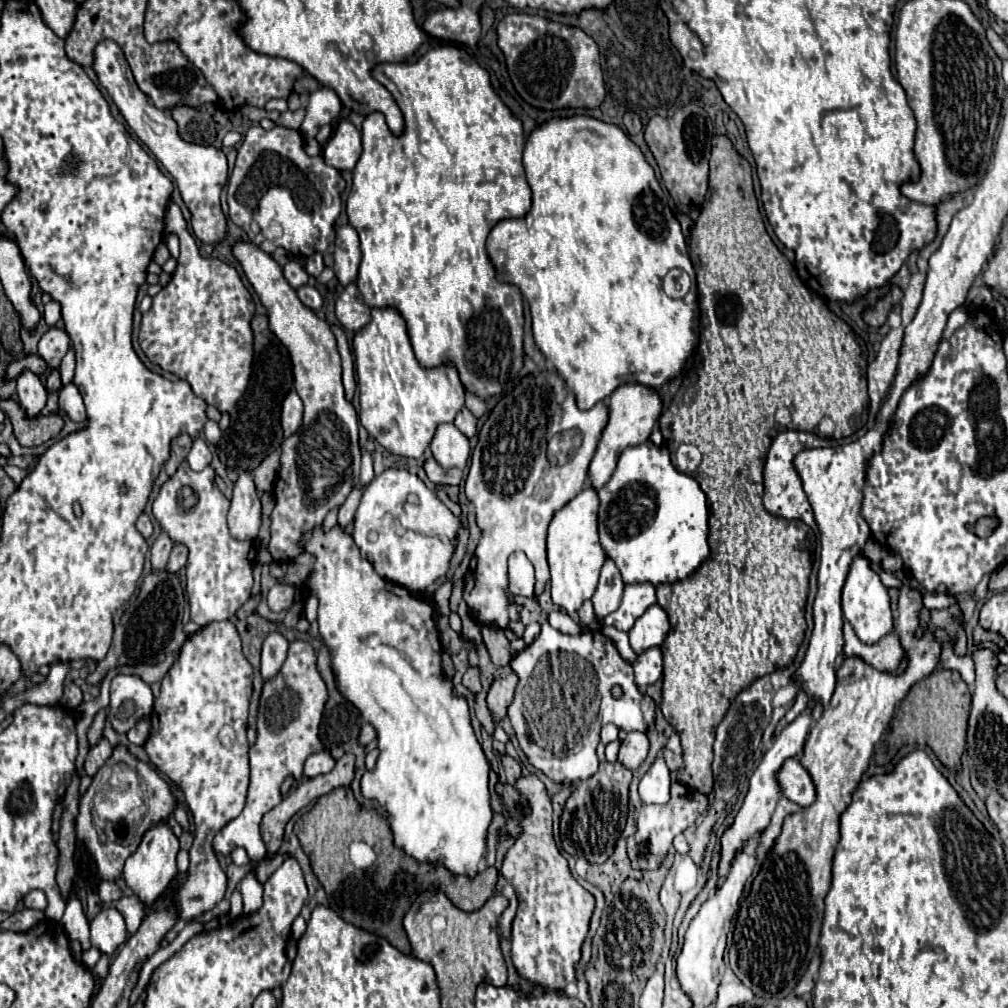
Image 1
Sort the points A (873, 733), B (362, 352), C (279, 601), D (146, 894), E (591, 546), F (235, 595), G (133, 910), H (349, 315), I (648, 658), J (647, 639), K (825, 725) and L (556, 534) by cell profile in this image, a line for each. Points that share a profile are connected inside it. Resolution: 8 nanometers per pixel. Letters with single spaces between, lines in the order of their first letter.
A K
B
C
D
E L
F
G
H
I
J

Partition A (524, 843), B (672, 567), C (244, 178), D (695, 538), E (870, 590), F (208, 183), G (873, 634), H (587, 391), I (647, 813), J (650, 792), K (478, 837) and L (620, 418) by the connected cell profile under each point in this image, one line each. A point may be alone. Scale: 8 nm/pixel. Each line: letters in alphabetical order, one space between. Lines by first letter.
A
B D
C
E G
F
H
I
J
K
L

